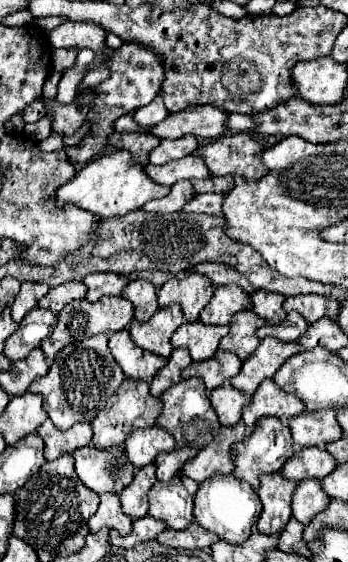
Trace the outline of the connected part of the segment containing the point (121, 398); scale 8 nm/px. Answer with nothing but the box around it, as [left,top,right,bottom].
[91,378,163,450]

